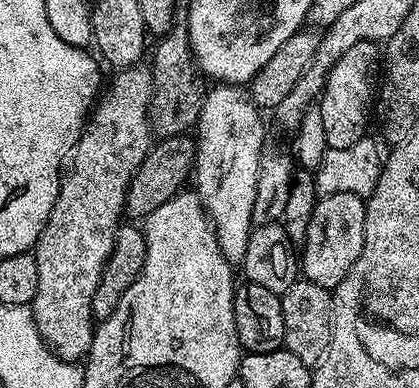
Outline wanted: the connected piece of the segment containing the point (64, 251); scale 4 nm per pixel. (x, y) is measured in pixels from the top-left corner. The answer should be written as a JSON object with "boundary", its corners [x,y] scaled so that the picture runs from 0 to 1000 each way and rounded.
{"boundary":[[[327,168],[279,180],[267,216],[236,247],[191,363],[167,399],[172,433],[141,464],[129,539],[86,626],[91,755],[72,784],[105,887],[146,925],[191,930],[208,918],[229,843],[220,817],[224,745],[267,649],[277,588],[298,552],[305,469],[368,376],[356,304],[363,186]]]}

